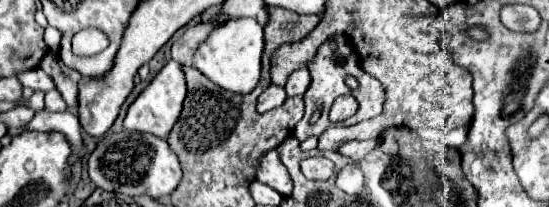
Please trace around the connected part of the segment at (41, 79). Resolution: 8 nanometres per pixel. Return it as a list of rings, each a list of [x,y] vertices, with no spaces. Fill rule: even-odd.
[[[35,68],[35,70],[31,70],[31,72],[19,74],[17,78],[21,80],[23,86],[29,86],[29,88],[33,88],[33,90],[43,90],[43,92],[47,92],[47,90],[51,90],[51,88],[55,86],[53,80],[51,80],[51,76],[47,76],[41,68]]]

